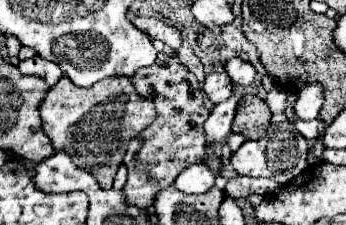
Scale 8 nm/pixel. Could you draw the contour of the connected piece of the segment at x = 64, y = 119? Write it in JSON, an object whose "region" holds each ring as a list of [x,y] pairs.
{"region":[[[63,76],[47,92],[39,112],[43,130],[51,138],[53,148],[65,150],[73,164],[93,174],[103,190],[113,188],[113,180],[123,162],[129,140],[155,120],[155,106],[151,100],[139,100],[139,96],[135,96],[129,78],[107,78],[91,88],[79,88]]]}

